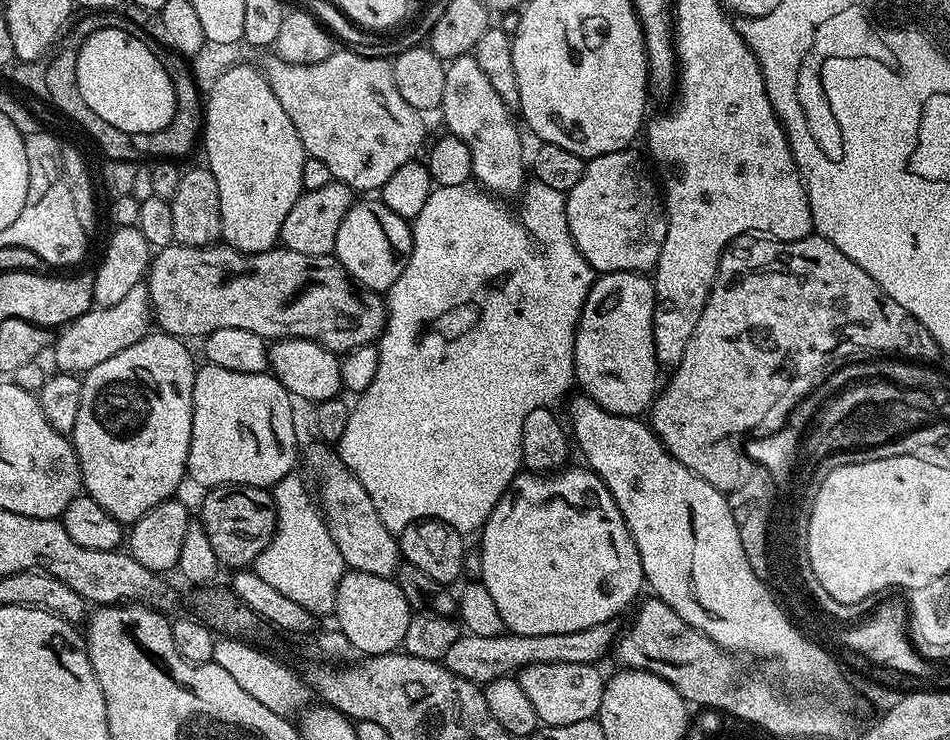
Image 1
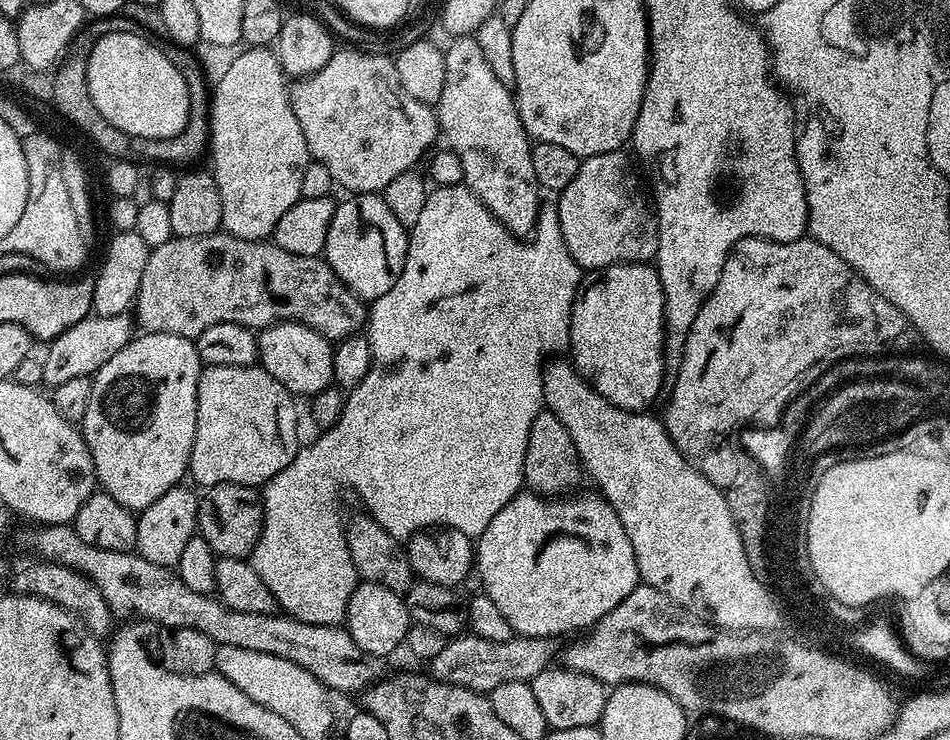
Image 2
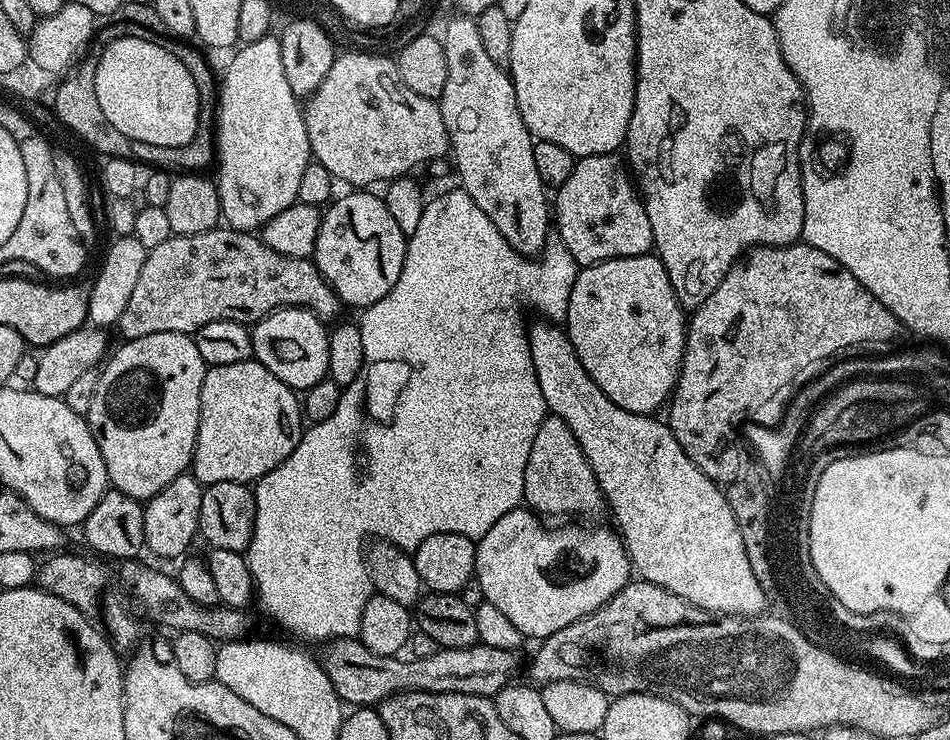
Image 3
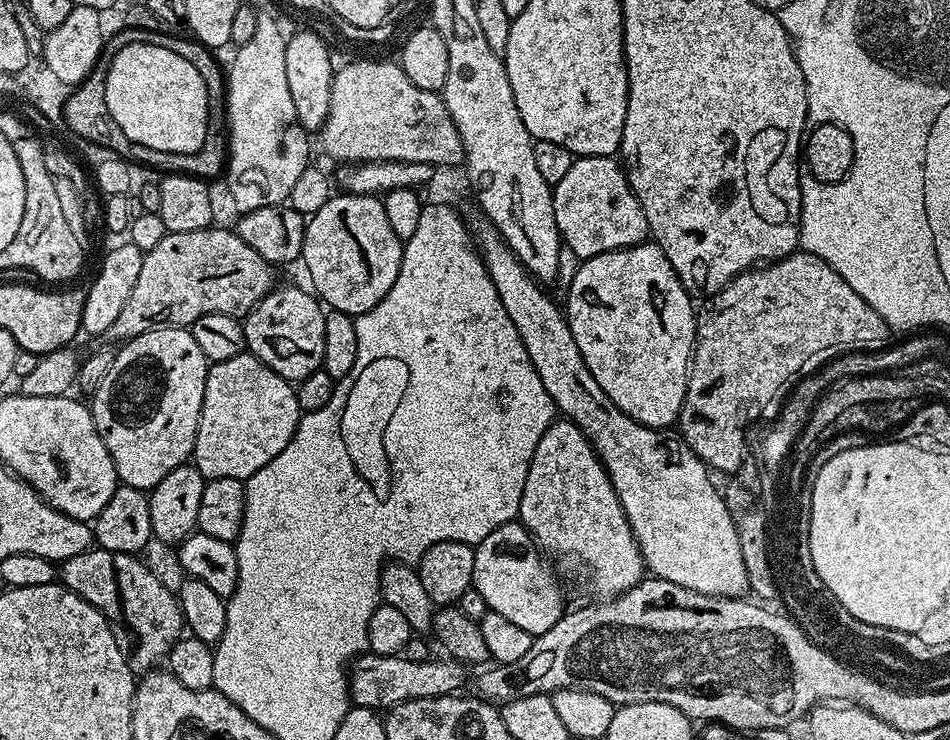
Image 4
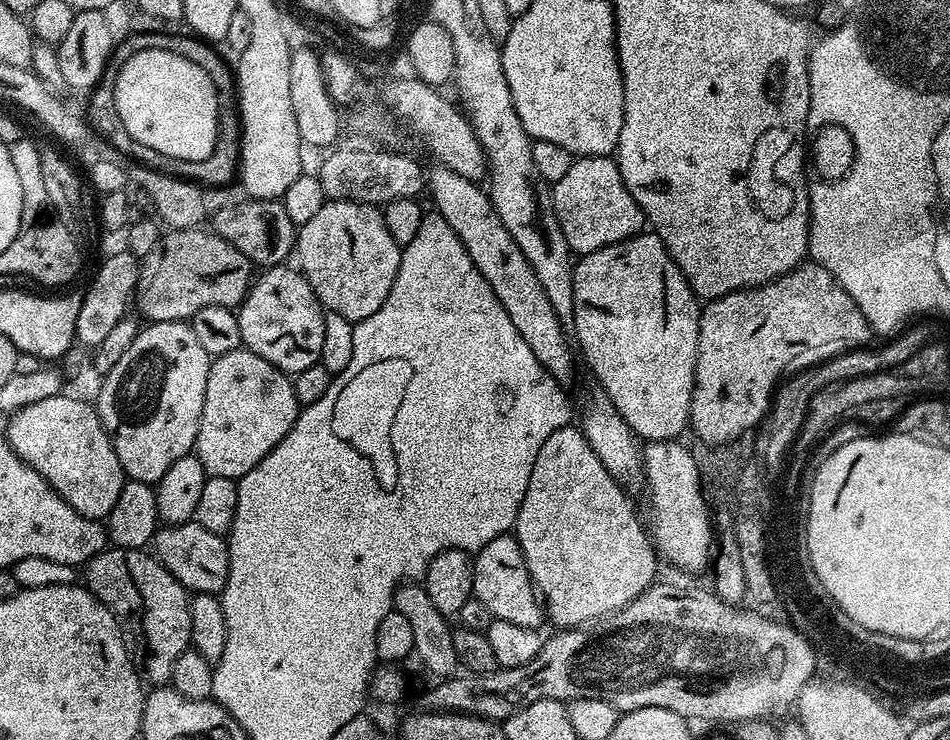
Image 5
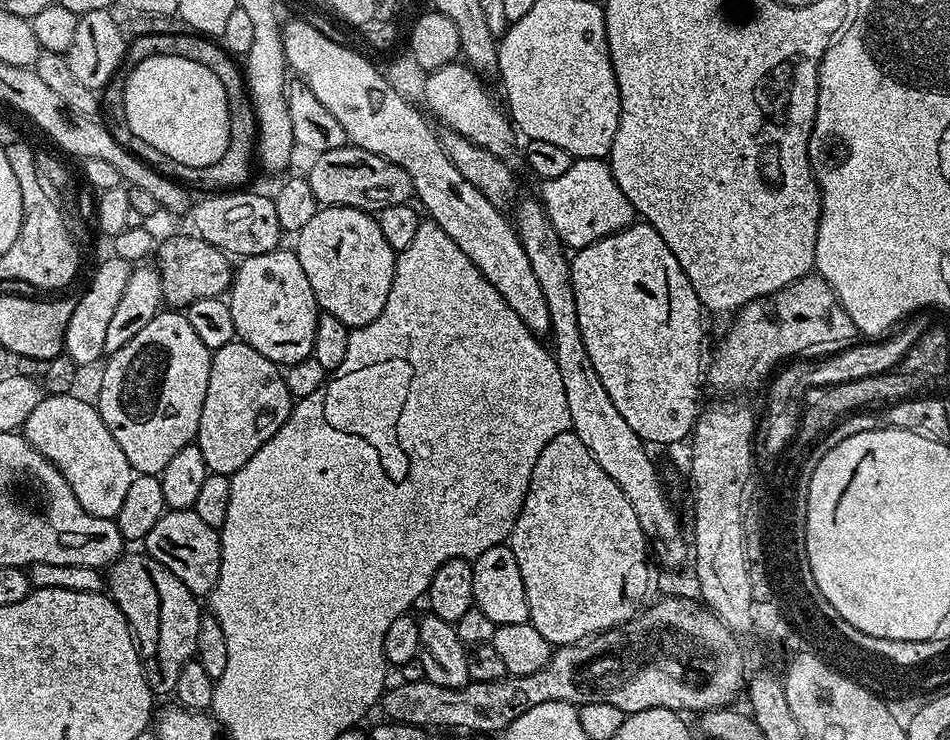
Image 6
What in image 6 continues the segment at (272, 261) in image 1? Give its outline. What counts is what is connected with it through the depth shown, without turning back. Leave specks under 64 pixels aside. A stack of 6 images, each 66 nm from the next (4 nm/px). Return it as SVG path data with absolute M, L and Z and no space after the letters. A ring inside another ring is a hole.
M195 234L172 236L161 248L159 245L158 256L159 252L158 271L164 291L164 304L173 309L187 309L188 305L202 298L223 297L232 287L233 261L220 248L210 246L210 242L201 240Z

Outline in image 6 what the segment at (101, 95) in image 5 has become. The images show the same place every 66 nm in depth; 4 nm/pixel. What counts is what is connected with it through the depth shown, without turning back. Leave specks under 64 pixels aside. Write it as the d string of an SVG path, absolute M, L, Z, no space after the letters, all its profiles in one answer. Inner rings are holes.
M192 32L188 33L178 33L178 34L172 34L172 33L158 33L158 34L150 34L149 36L138 36L135 37L127 45L126 48L126 56L129 61L135 62L138 60L145 60L146 58L150 58L151 56L173 56L174 58L190 58L190 62L202 62L202 66L210 66L210 70L214 70L214 74L218 78L222 78L222 86L226 86L226 94L228 95L228 109L232 111L232 143L228 145L228 154L226 156L223 156L222 158L218 158L218 162L214 162L214 166L202 166L201 168L195 168L194 166L182 166L182 162L174 162L173 160L165 160L164 155L160 153L158 150L154 150L154 146L150 146L146 142L142 142L142 138L138 138L133 134L133 132L130 130L130 126L126 121L124 120L124 117L122 115L122 108L121 105L118 103L118 92L116 89L115 92L115 87L109 86L105 89L103 89L102 92L102 123L107 126L109 130L112 132L112 137L121 144L122 147L124 147L127 152L131 152L133 156L137 156L140 161L142 161L144 164L147 164L148 167L156 169L157 172L163 172L165 176L177 181L177 182L183 182L185 185L188 184L197 184L198 187L200 188L208 188L204 190L215 190L217 193L224 194L227 193L229 190L240 190L245 187L244 184L247 182L248 179L251 178L252 176L252 164L254 168L254 161L257 159L257 154L256 154L256 112L254 109L252 109L252 97L246 94L246 81L244 79L244 74L241 68L241 65L237 63L233 57L229 56L227 52L224 51L223 47L215 39L206 37L206 36L201 36L199 34L193 34Z

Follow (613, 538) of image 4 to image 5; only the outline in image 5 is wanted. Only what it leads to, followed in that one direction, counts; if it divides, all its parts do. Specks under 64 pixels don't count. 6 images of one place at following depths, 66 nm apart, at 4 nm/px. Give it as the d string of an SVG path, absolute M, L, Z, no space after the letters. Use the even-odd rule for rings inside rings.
M569 426L554 430L554 434L550 434L550 438L546 438L546 442L542 442L542 450L538 450L538 458L534 458L534 470L530 470L530 486L526 486L526 498L522 498L522 506L518 510L514 535L520 544L528 572L532 576L533 584L536 585L536 591L542 597L542 607L547 619L553 620L557 629L579 628L603 620L604 617L617 612L619 608L624 608L630 602L634 602L634 598L638 598L647 588L651 588L657 579L658 553L653 545L651 535L646 531L645 525L644 528L640 525L640 520L636 517L636 512L632 509L632 504L624 492L627 491L609 474L606 466L602 466L598 454L594 454L590 442L579 427Z

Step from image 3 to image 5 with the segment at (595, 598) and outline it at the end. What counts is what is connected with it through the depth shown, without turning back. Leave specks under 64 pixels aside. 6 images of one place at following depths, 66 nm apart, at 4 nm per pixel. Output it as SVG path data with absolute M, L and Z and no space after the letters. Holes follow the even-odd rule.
M505 534L494 538L494 542L482 546L480 551L475 553L472 565L472 594L481 600L495 619L534 629L539 629L540 623L545 623L546 613L541 597L532 582L515 535Z

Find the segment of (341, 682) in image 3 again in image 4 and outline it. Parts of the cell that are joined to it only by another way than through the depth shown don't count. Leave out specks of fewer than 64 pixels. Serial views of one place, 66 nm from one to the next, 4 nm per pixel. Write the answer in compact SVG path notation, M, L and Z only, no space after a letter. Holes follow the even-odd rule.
M365 654L356 657L348 674L348 694L358 708L391 710L407 700L451 696L459 693L464 684L465 665L451 658L429 658L426 662L410 662L404 655L377 656Z

